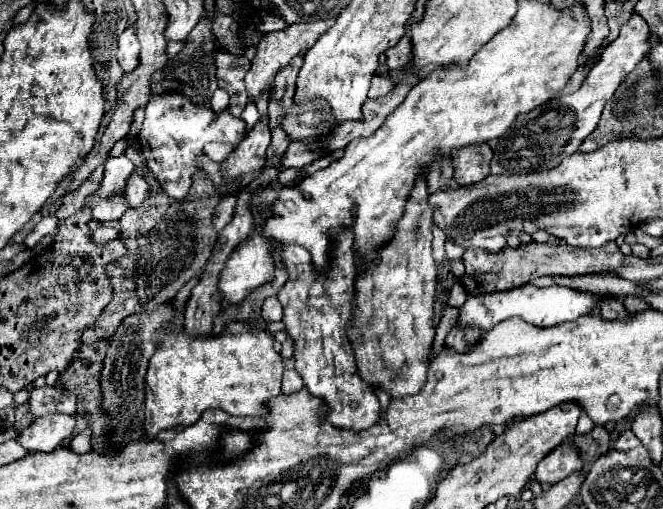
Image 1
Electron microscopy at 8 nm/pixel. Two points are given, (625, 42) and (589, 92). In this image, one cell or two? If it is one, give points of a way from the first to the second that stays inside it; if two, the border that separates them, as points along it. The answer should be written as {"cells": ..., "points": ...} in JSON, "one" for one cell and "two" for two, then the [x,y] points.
{"cells":"one","points":[[595,94]]}

